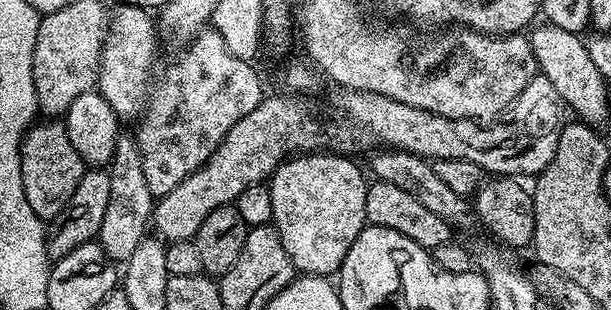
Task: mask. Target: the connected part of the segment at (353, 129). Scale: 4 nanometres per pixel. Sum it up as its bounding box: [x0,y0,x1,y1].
[152,74,564,242]

